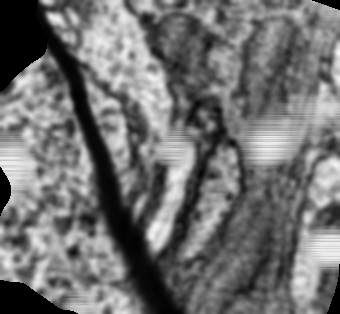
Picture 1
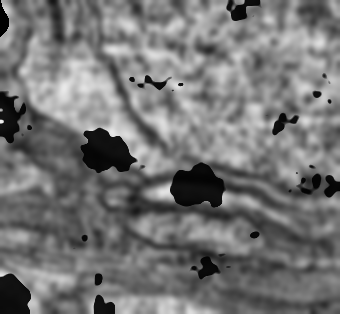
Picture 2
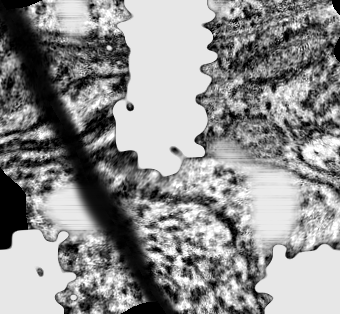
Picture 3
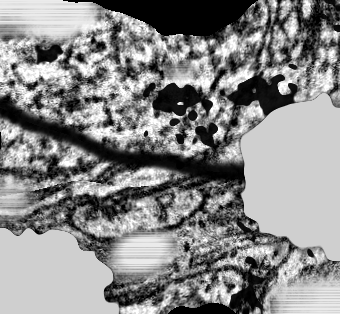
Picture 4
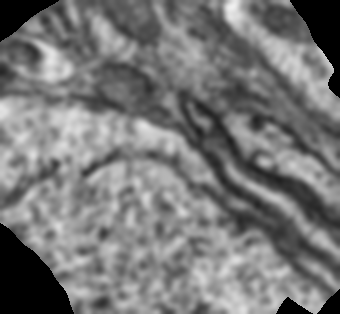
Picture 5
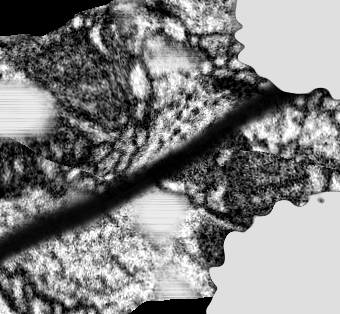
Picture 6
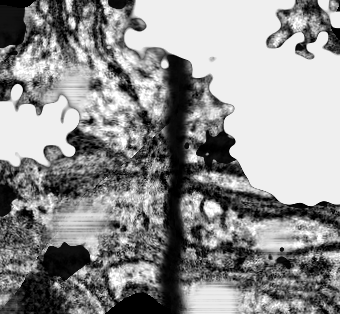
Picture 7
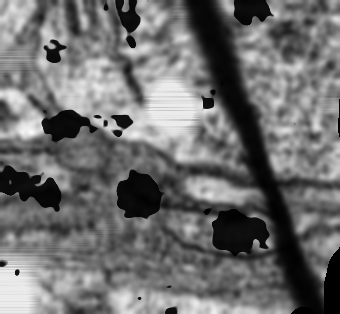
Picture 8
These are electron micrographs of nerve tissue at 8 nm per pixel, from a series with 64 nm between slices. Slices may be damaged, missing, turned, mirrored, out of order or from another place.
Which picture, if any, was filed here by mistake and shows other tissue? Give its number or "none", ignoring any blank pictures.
6

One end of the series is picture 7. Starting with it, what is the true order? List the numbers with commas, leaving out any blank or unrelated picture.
7, 5, 3, 8, 2, 4, 1

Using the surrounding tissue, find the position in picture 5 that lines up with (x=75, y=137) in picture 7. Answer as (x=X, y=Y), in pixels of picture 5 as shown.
(x=88, y=104)

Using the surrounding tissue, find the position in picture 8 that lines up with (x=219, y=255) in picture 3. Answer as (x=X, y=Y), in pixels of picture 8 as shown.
(x=151, y=52)

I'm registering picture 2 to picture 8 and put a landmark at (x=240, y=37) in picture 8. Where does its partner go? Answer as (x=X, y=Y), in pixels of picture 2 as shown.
(x=280, y=16)

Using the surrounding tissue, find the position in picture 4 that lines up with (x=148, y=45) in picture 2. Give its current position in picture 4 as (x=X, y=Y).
(x=205, y=70)

